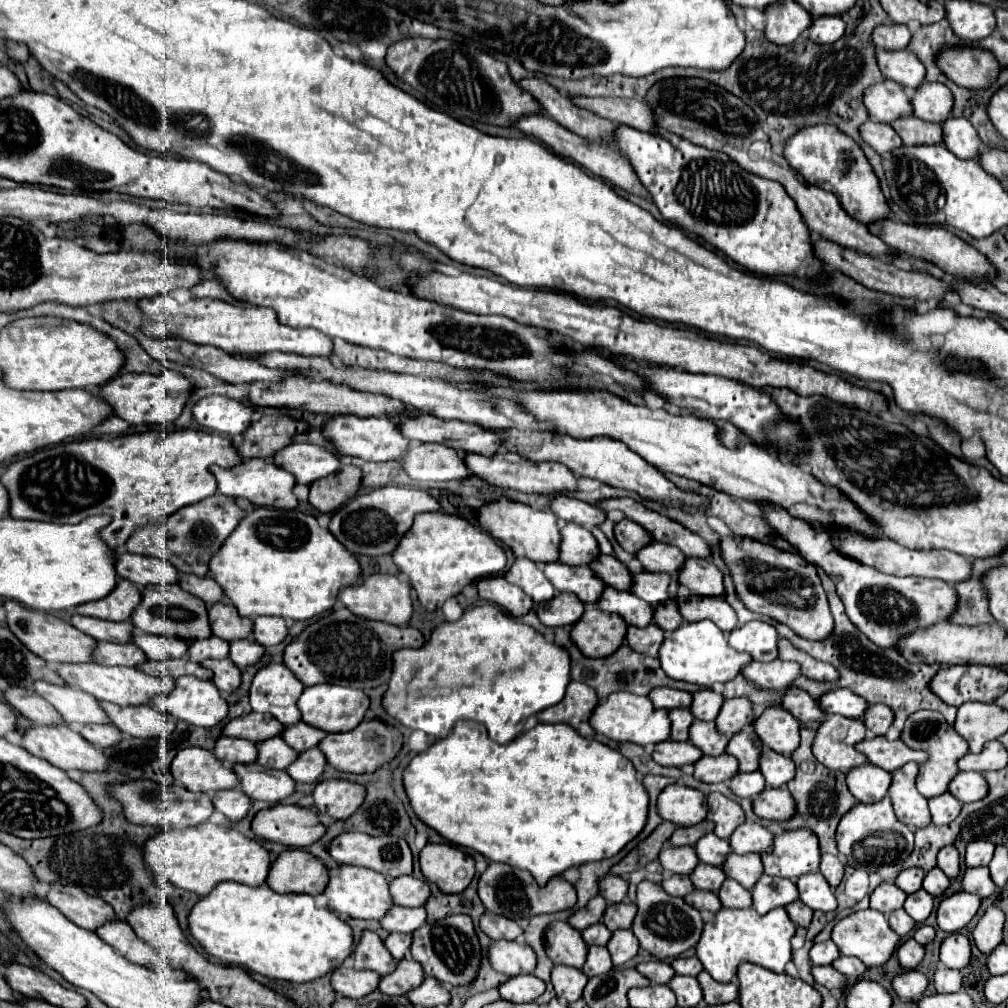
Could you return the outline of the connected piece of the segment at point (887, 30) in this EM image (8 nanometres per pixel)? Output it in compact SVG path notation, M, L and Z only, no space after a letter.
M885 24L873 30L873 42L881 50L905 50L911 42L911 34L903 24Z

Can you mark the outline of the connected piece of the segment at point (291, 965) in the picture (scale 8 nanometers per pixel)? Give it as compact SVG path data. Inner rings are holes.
M221 882L213 892L201 898L189 914L189 928L193 938L207 954L219 958L229 966L241 966L271 980L313 982L337 970L353 954L353 930L339 920L329 908L317 908L313 896L307 894L277 894L269 886L251 888L239 882Z

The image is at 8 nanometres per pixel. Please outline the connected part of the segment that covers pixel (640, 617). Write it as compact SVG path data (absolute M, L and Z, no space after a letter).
M611 586L605 588L597 606L603 612L619 614L627 624L637 626L637 628L649 626L653 622L653 612L655 612L655 608L651 604L647 604L645 600L633 596L627 590L615 590Z

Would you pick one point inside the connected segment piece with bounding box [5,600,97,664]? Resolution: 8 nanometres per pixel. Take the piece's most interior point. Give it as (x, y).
(56, 641)

